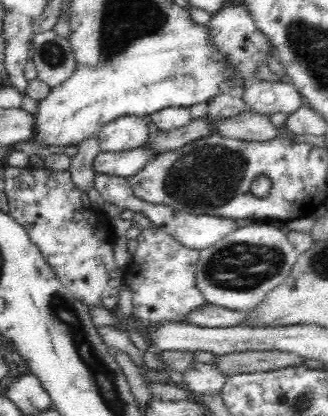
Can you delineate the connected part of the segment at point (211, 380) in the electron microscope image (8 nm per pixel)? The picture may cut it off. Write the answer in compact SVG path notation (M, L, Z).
M193 363L192 366L185 370L183 381L191 392L197 394L219 394L226 384L226 378L217 368L210 363Z

